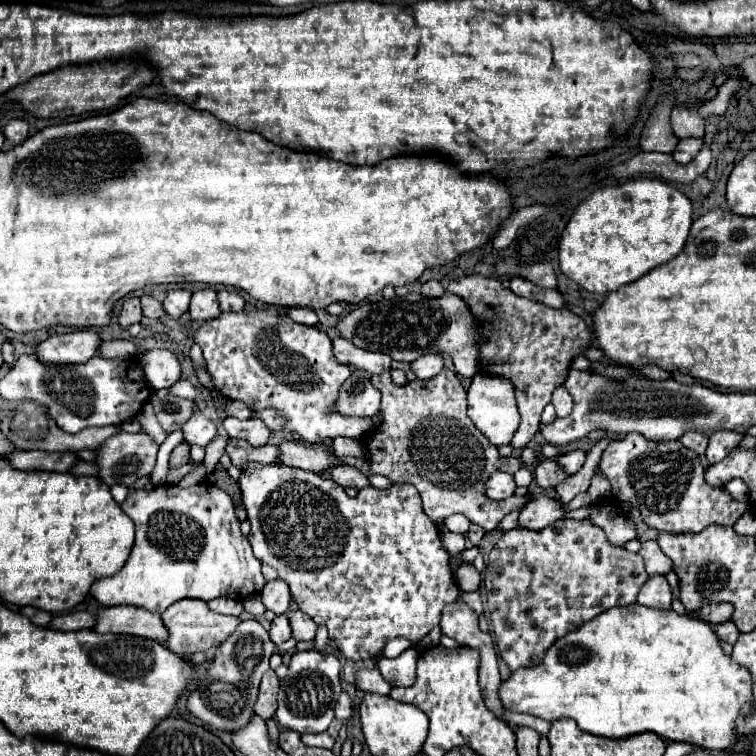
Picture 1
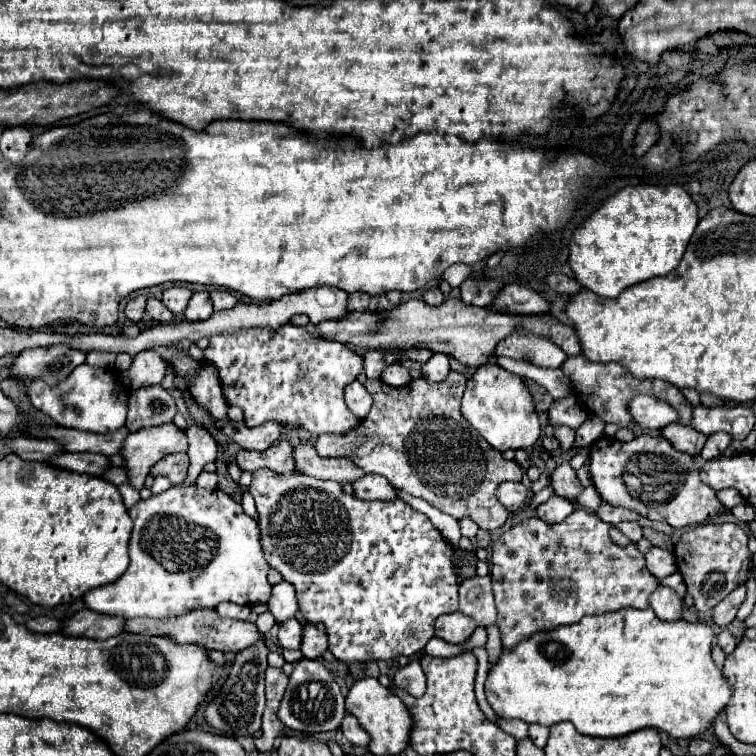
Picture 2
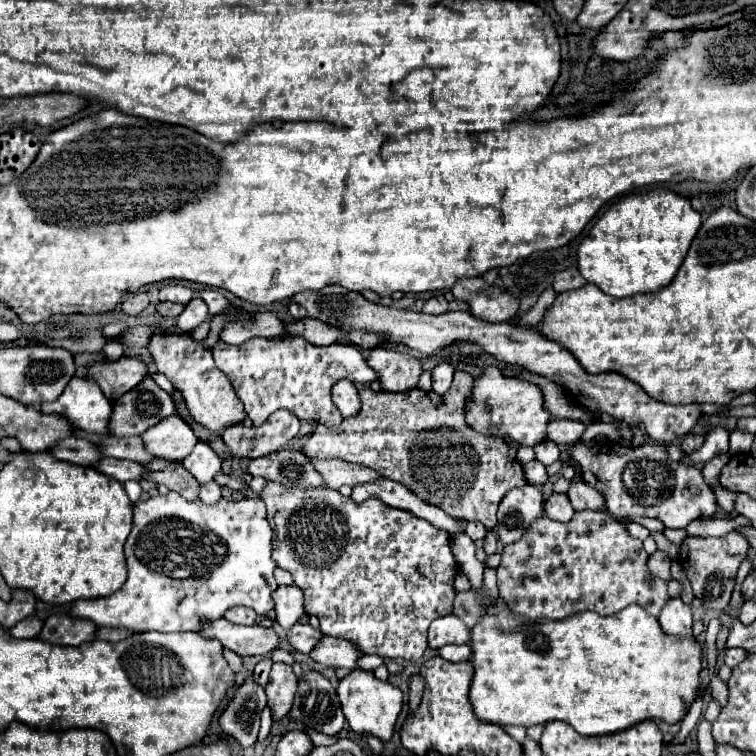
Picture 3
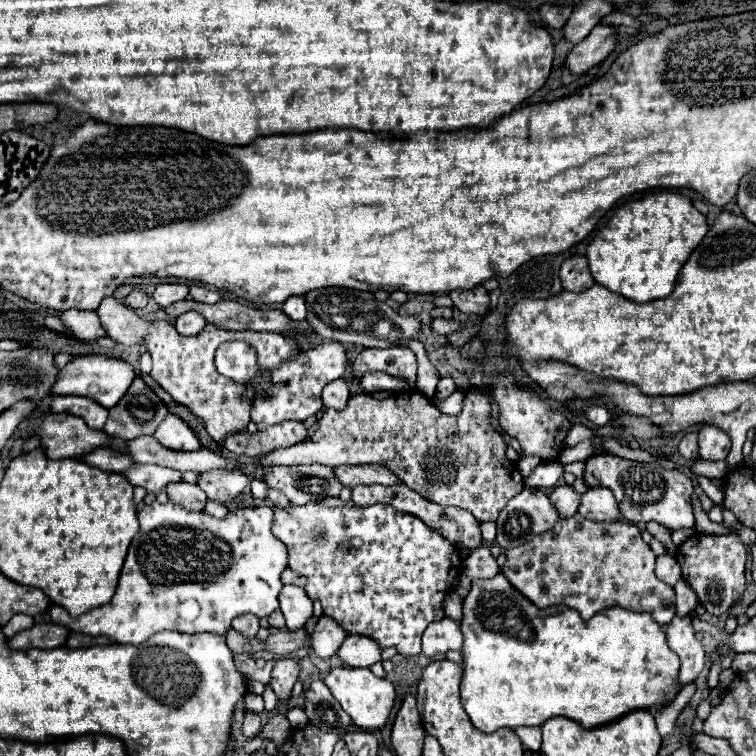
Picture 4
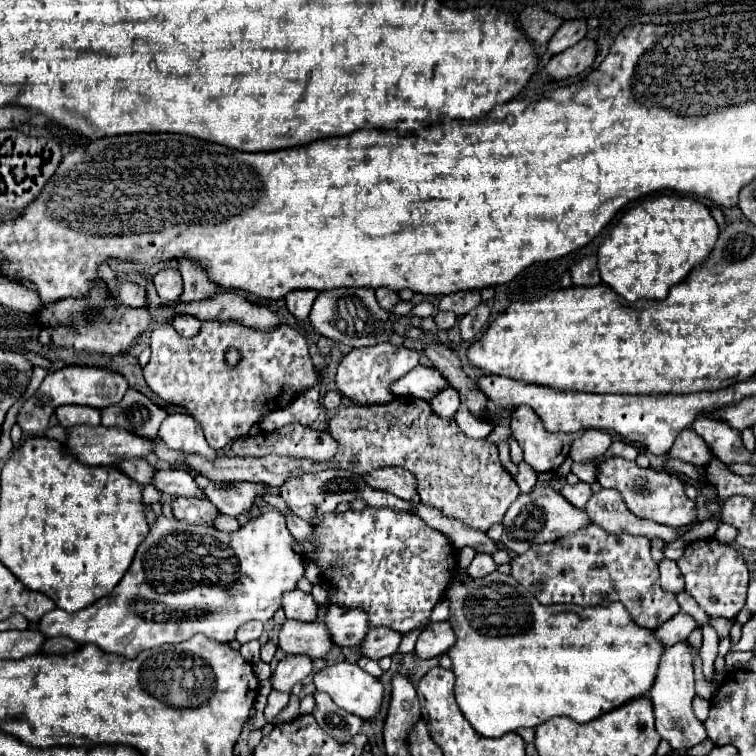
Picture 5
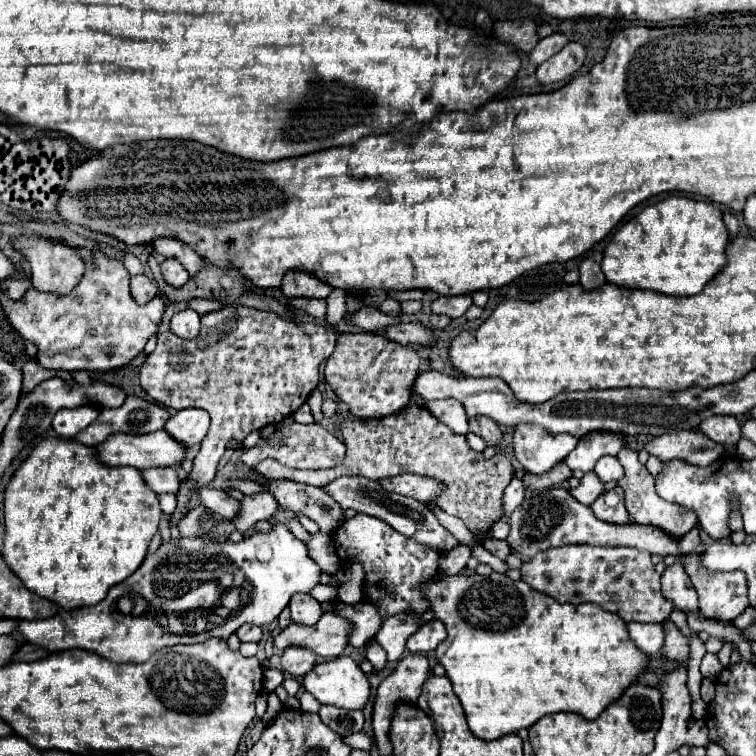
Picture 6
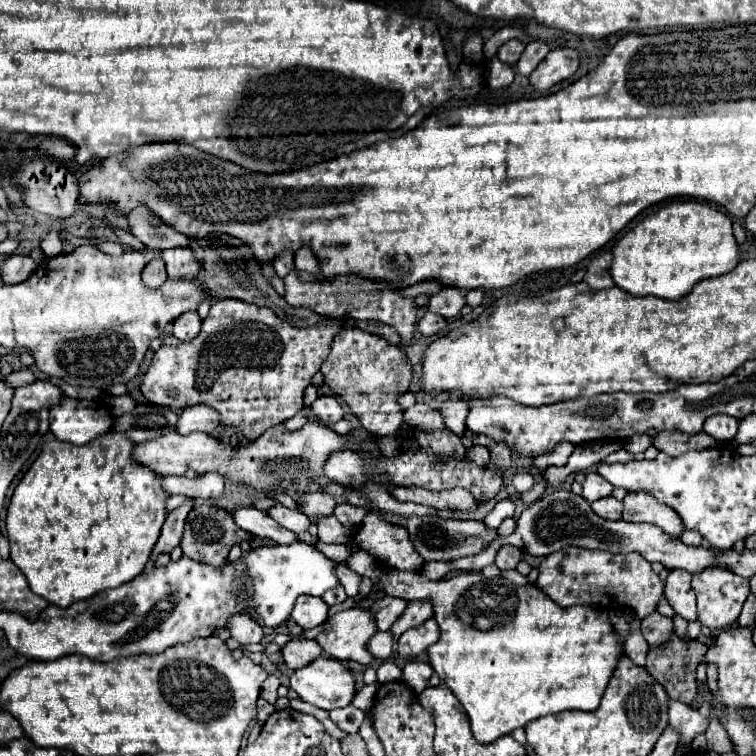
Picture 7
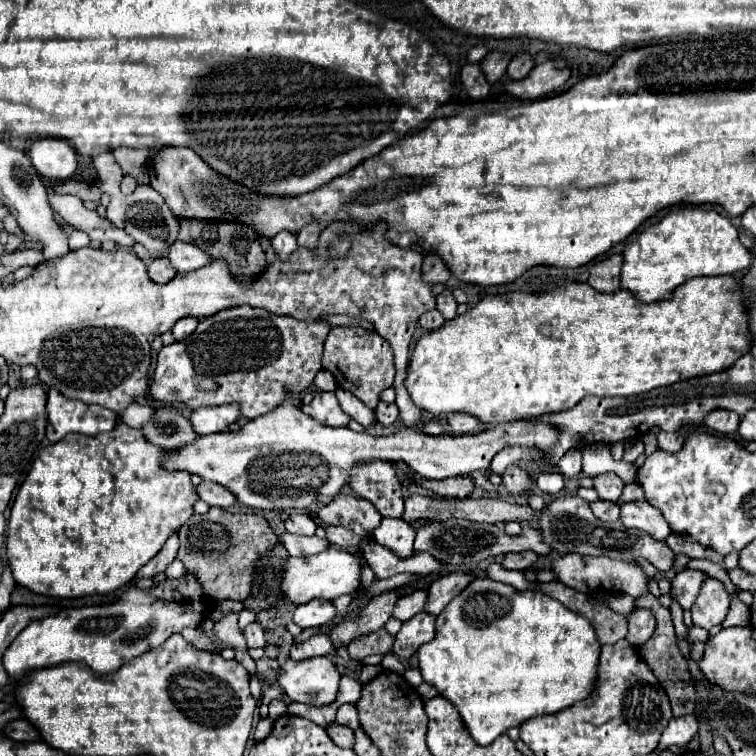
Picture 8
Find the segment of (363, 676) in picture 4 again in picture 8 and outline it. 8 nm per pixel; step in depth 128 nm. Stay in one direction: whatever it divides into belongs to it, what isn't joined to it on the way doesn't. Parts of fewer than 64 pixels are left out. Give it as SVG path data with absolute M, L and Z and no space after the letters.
M288 658L278 668L276 682L292 702L324 706L336 698L340 674L328 658L308 658L304 662Z

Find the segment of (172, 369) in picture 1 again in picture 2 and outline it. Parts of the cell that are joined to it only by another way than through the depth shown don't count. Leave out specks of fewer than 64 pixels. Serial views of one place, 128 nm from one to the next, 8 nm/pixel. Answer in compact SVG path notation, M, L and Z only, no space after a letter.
M146 350L146 352L136 354L132 360L132 366L120 374L128 382L128 388L142 388L150 384L160 384L166 370L168 366L162 360L162 356L158 356L152 350Z

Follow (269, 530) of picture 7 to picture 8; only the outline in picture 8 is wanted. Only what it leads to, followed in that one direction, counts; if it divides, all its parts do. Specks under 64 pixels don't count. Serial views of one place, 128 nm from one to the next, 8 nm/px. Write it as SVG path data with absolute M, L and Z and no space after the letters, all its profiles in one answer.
M288 532L280 536L280 542L286 546L290 556L314 556L316 552L324 552L324 548L330 548L330 542L326 538L294 536Z

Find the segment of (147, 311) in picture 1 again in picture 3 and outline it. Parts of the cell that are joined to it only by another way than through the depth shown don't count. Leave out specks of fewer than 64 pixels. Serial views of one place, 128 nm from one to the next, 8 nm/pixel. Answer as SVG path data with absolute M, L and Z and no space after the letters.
M158 302L156 310L160 312L160 316L170 318L170 316L180 316L180 312L184 310L182 304L172 304L172 302Z

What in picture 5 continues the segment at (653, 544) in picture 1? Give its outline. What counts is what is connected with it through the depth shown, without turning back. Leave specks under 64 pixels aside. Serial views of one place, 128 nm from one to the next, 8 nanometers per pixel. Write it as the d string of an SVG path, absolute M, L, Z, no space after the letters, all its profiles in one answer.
M672 560L660 562L660 582L664 592L672 592L672 594L684 592L684 576L678 570L678 564Z

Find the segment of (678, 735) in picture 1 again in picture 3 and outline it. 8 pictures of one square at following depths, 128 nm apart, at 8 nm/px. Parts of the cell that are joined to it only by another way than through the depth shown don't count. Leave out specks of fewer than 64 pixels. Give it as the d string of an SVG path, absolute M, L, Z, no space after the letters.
M496 598L492 604L486 604L482 622L472 628L470 648L472 648L472 664L474 664L474 676L472 676L472 684L470 684L470 704L480 722L490 722L490 724L498 724L498 726L528 728L534 724L546 724L550 720L562 720L562 722L570 724L578 734L598 736L598 734L612 734L612 732L630 728L636 722L646 720L646 718L660 718L660 720L674 724L688 712L688 708L694 702L694 698L698 696L698 688L700 688L700 668L702 668L700 652L702 650L700 650L698 642L696 640L676 640L676 638L664 634L658 620L654 616L648 616L648 612L644 612L644 608L640 608L636 604L624 608L618 614L612 614L612 616L600 616L596 612L580 612L580 614L566 616L564 620L536 620L536 622L526 624L524 620L520 620L520 616L512 616L512 612L508 612L508 604L504 604L504 600Z

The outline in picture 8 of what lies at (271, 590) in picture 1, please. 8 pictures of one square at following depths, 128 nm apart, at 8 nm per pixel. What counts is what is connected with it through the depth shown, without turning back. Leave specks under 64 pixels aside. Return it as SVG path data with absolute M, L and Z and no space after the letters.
M310 600L306 604L300 604L294 612L294 622L302 628L310 626L322 626L330 622L336 616L336 608L330 600Z

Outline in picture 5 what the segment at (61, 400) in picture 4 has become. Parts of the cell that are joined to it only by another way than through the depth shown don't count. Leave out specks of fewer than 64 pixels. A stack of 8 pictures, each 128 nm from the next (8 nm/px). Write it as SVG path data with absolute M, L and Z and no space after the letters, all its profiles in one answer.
M60 406L56 410L56 418L58 418L60 426L64 426L64 428L72 428L72 426L80 426L80 424L98 426L100 410L90 408L90 406Z

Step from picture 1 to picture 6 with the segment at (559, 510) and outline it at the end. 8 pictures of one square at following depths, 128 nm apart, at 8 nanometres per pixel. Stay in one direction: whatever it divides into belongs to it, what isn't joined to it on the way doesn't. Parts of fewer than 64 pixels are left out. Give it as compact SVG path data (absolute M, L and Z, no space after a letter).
M594 472L584 474L584 478L580 480L580 486L570 490L570 494L572 494L578 502L582 502L582 504L586 504L586 506L590 506L602 492L604 492L604 484L602 484L602 480L600 480Z

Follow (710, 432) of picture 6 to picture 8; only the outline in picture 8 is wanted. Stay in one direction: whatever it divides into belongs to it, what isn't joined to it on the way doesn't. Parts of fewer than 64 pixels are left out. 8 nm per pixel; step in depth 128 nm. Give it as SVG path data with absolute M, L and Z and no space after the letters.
M712 410L706 418L704 418L704 426L710 430L716 430L720 434L734 434L738 430L740 424L740 416L736 416L736 412L728 412L728 410Z

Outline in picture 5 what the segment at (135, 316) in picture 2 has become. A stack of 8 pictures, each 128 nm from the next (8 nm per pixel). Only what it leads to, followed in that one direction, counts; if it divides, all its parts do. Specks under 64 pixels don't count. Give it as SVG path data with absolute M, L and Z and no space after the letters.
M103 263L103 271L98 271L99 276L107 282L112 290L112 294L126 306L132 306L132 308L142 308L148 304L148 298L146 298L146 290L142 286L138 286L136 282L120 282L119 279L114 276L113 271L107 263Z

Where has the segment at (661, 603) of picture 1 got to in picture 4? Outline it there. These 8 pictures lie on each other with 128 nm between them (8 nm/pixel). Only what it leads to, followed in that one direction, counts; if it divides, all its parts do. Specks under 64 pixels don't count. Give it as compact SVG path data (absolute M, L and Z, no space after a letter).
M674 616L674 620L666 626L666 636L672 652L680 658L680 672L678 672L678 688L692 684L704 668L704 648L696 640L694 630L690 626L688 616Z

